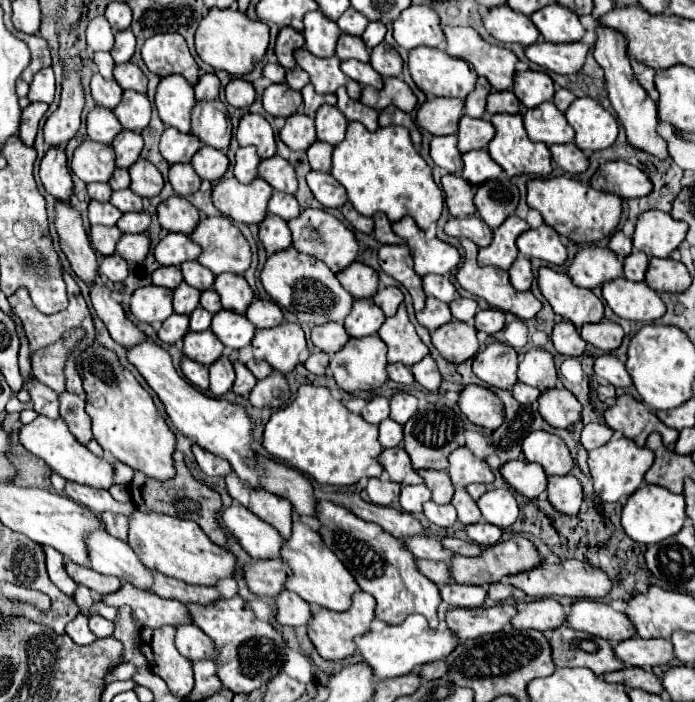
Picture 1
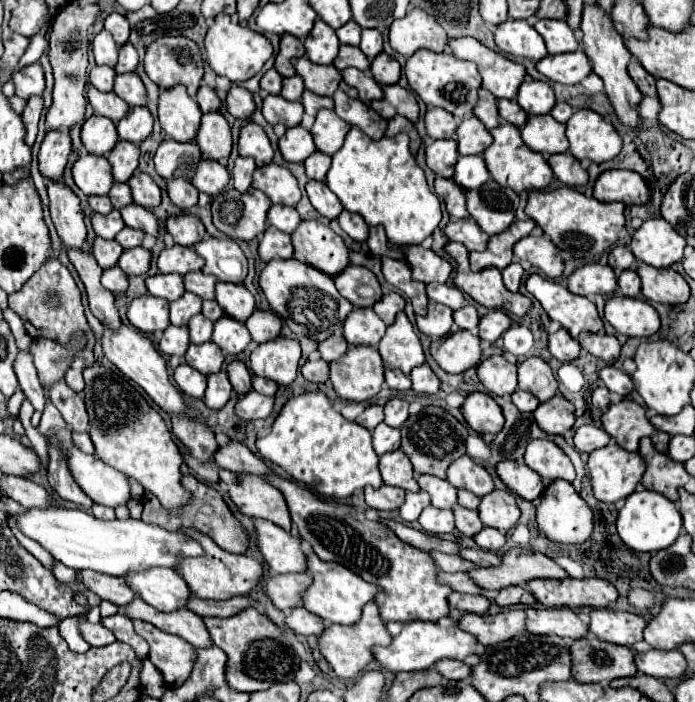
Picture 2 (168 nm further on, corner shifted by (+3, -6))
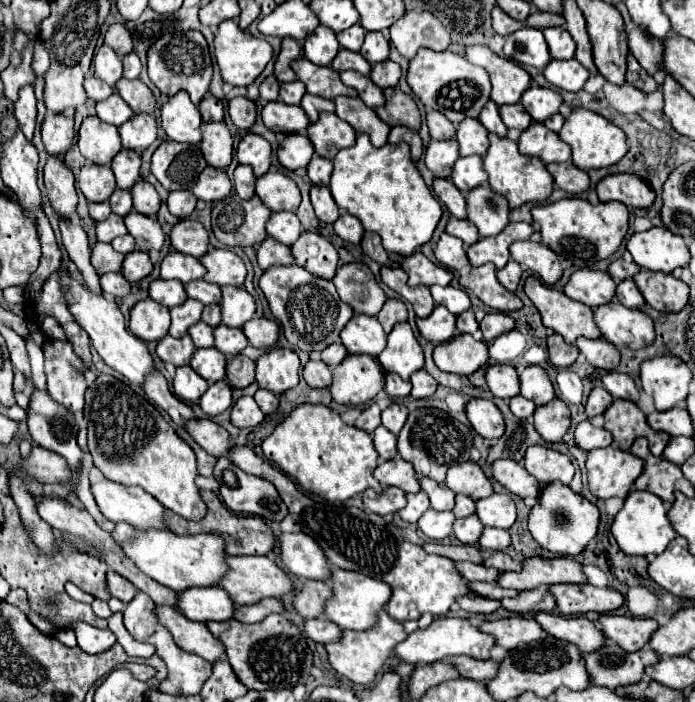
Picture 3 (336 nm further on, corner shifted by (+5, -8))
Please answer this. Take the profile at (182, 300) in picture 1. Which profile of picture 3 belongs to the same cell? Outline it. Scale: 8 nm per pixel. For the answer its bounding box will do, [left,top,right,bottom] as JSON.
[169,298,203,338]

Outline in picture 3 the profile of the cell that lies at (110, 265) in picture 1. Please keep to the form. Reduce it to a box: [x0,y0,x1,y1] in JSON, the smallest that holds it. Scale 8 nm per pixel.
[101,272,129,298]

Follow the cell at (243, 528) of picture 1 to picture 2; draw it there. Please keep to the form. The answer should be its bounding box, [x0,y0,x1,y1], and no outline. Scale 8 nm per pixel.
[255,520,305,574]

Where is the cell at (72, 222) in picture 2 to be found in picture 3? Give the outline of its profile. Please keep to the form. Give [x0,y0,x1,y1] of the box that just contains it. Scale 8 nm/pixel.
[45,156,77,216]

